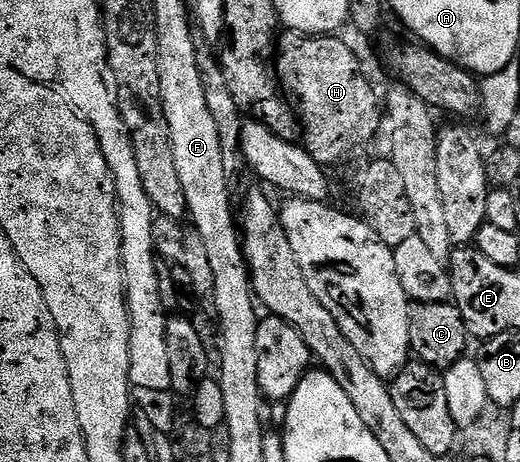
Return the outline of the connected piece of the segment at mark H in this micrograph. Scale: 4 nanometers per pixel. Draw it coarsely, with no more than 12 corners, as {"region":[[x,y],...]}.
{"region":[[286,30],[277,81],[330,168],[383,129],[380,94],[338,36]]}

